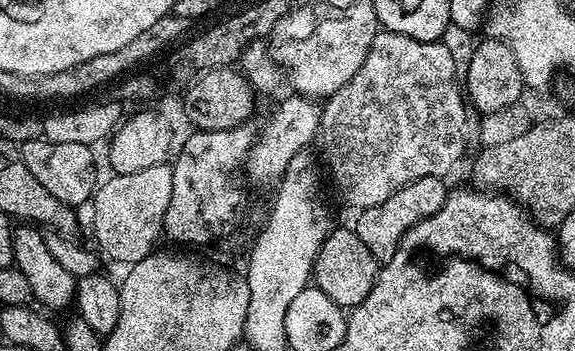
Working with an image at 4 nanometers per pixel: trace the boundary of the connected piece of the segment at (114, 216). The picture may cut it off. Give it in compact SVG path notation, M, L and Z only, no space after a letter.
M164 163L157 167L145 167L145 171L133 171L133 175L117 173L108 176L108 181L98 186L93 198L95 205L95 241L100 250L104 249L115 261L124 261L124 266L135 265L145 259L156 248L155 240L163 233L165 207L169 207L169 195L173 195L171 165Z

